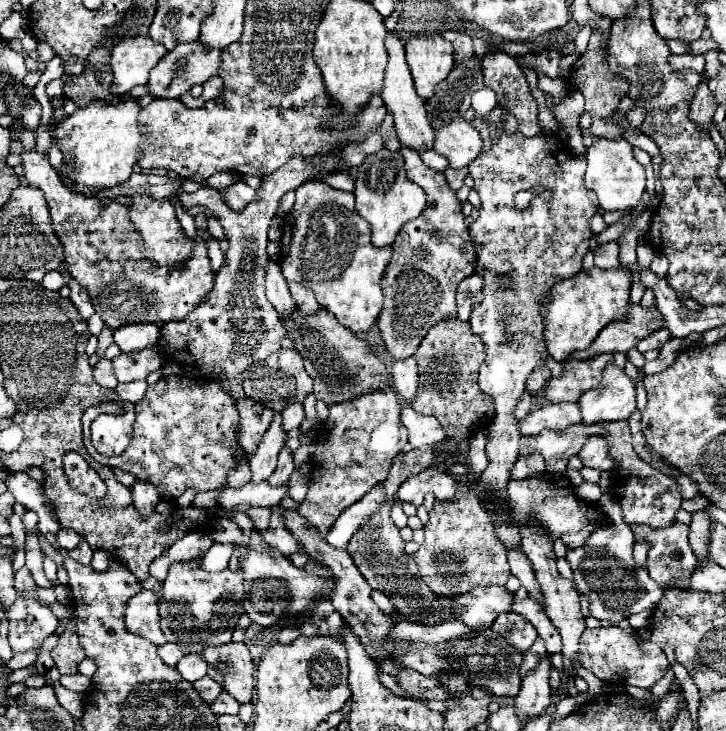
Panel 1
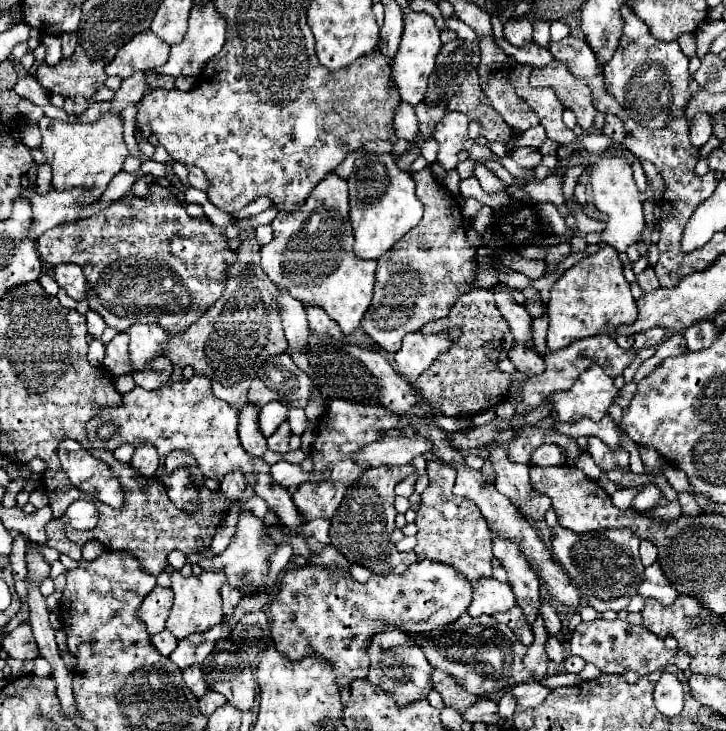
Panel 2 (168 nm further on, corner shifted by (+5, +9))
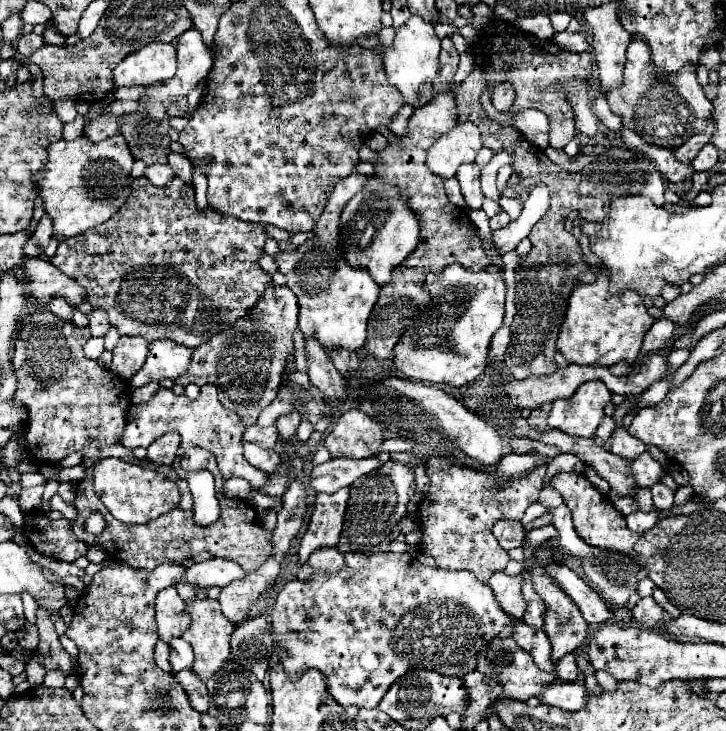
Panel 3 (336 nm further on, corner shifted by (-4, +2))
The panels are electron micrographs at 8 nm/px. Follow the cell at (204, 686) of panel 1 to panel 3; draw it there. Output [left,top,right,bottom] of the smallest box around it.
[174,669,208,713]

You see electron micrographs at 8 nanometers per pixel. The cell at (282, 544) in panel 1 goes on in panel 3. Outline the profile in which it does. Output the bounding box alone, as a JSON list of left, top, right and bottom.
[308,547,344,573]

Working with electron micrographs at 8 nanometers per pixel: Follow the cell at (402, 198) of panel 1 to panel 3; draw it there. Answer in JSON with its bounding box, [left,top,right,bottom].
[340,175,420,287]

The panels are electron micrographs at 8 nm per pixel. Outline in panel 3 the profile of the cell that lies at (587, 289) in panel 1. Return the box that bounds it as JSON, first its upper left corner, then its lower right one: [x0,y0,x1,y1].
[556,271,654,367]

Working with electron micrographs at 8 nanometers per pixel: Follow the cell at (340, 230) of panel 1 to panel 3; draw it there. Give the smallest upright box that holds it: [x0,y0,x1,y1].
[278,175,380,351]

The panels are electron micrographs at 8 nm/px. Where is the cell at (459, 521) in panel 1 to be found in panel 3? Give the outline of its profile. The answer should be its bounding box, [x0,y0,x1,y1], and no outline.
[416,456,546,583]

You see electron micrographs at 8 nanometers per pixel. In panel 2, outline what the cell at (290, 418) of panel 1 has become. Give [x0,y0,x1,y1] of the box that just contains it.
[259,402,289,438]

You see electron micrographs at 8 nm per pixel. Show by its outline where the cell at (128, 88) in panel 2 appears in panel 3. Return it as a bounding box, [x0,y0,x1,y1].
[84,113,118,141]

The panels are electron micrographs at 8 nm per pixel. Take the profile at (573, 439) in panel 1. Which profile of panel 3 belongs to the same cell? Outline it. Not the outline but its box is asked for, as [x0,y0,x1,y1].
[608,427,648,459]

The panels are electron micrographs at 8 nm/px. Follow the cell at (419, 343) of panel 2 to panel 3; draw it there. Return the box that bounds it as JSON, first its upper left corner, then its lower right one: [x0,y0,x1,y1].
[394,263,506,387]

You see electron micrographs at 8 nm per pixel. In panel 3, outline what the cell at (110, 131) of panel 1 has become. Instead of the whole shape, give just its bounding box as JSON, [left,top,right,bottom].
[34,135,134,241]

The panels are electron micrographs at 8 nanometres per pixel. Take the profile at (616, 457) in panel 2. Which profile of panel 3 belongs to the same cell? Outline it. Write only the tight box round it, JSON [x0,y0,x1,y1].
[630,453,666,487]

